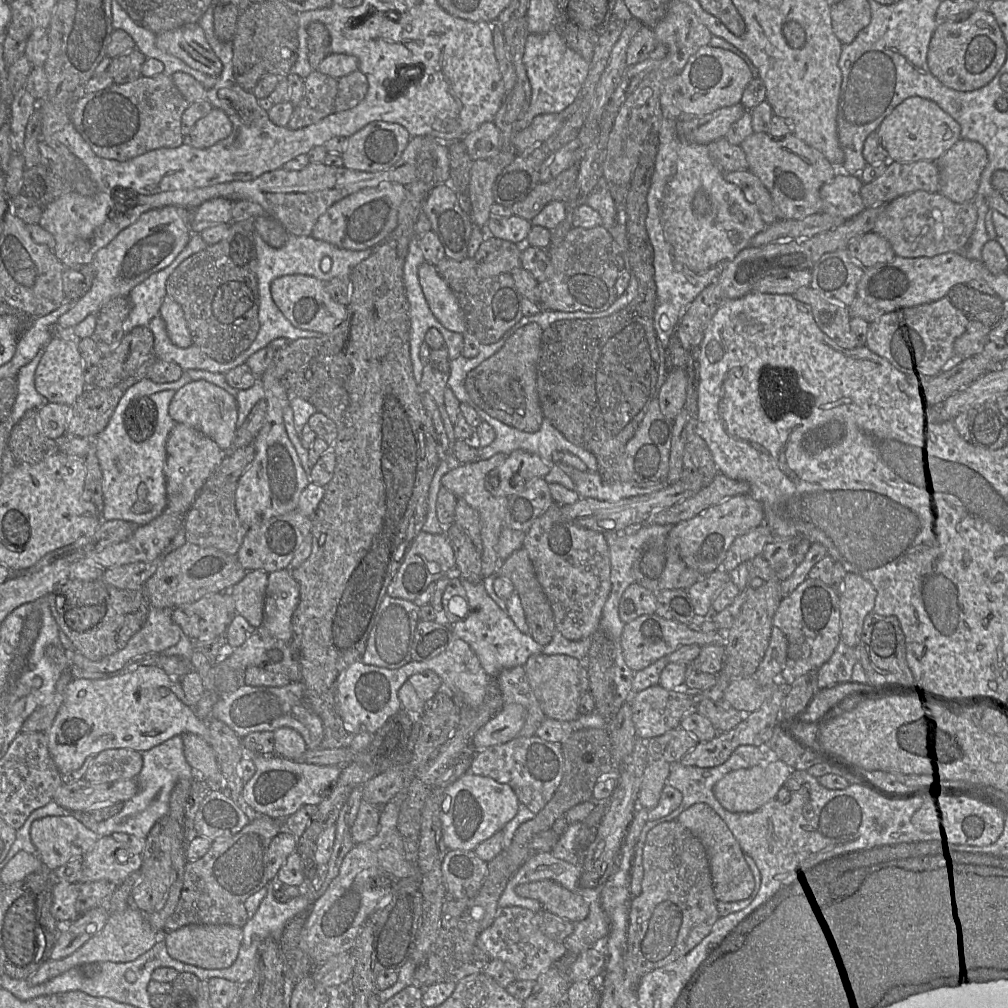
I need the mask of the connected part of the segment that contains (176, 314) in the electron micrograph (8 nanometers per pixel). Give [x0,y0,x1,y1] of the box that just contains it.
[159,296,193,348]

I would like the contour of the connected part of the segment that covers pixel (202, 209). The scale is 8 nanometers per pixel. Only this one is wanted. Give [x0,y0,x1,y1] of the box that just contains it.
[191,198,232,233]

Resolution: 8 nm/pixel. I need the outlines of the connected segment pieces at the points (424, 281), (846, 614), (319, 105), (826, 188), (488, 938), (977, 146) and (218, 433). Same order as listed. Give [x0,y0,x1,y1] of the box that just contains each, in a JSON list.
[[418,261,467,333],[839,572,876,647],[287,70,368,130],[820,171,866,222],[477,906,569,981],[937,138,988,203],[169,380,238,452]]

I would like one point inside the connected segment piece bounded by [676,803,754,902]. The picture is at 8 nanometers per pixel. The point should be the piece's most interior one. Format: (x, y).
(732, 880)

